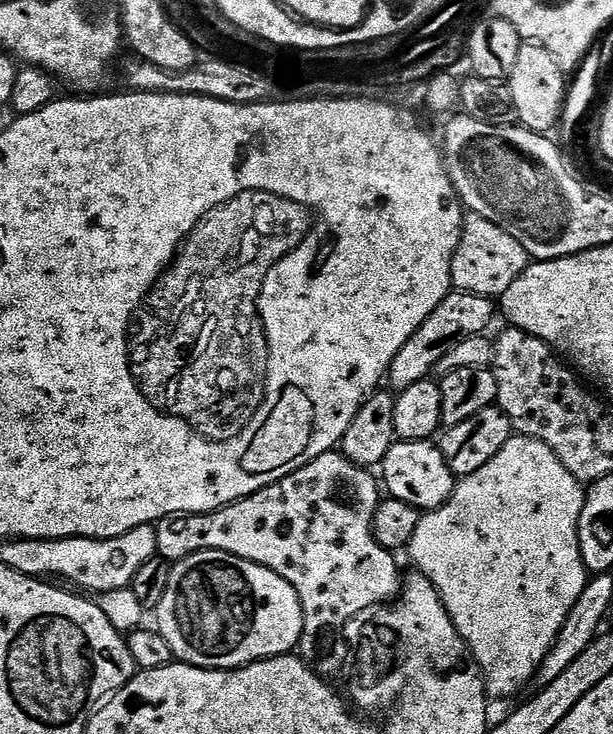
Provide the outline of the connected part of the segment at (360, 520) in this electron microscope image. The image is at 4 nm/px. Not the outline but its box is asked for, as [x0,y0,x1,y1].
[156,451,402,638]

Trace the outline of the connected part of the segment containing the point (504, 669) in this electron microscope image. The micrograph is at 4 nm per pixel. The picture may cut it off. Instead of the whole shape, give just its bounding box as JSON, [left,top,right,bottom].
[406,434,590,701]

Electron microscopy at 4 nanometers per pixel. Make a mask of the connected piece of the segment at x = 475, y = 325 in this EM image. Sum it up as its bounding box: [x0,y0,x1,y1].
[387,290,498,394]

